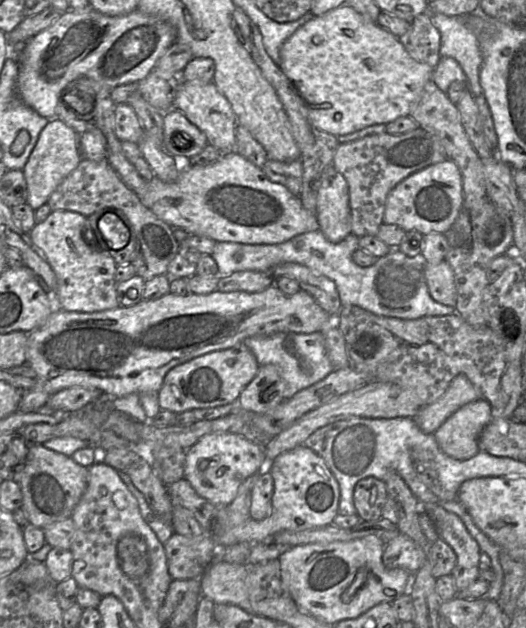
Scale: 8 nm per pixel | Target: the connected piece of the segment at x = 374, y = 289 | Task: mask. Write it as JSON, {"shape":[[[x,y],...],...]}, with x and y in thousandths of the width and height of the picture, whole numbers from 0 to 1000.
{"shape":[[[606,366],[565,374],[555,381],[515,390],[475,390],[449,385],[411,385],[401,409],[413,420],[416,443],[435,439],[445,433],[487,432],[511,433],[523,424],[540,419],[578,422],[631,446],[641,459],[650,486],[675,486],[715,502],[753,505],[762,508],[793,508],[806,503],[844,503],[865,498],[865,489],[837,484],[827,479],[816,463],[806,439],[806,419],[800,412],[783,411],[757,395],[747,395],[728,409],[700,425],[684,425],[669,414],[669,404],[683,396],[683,377],[665,373],[644,387],[631,387]]]}

